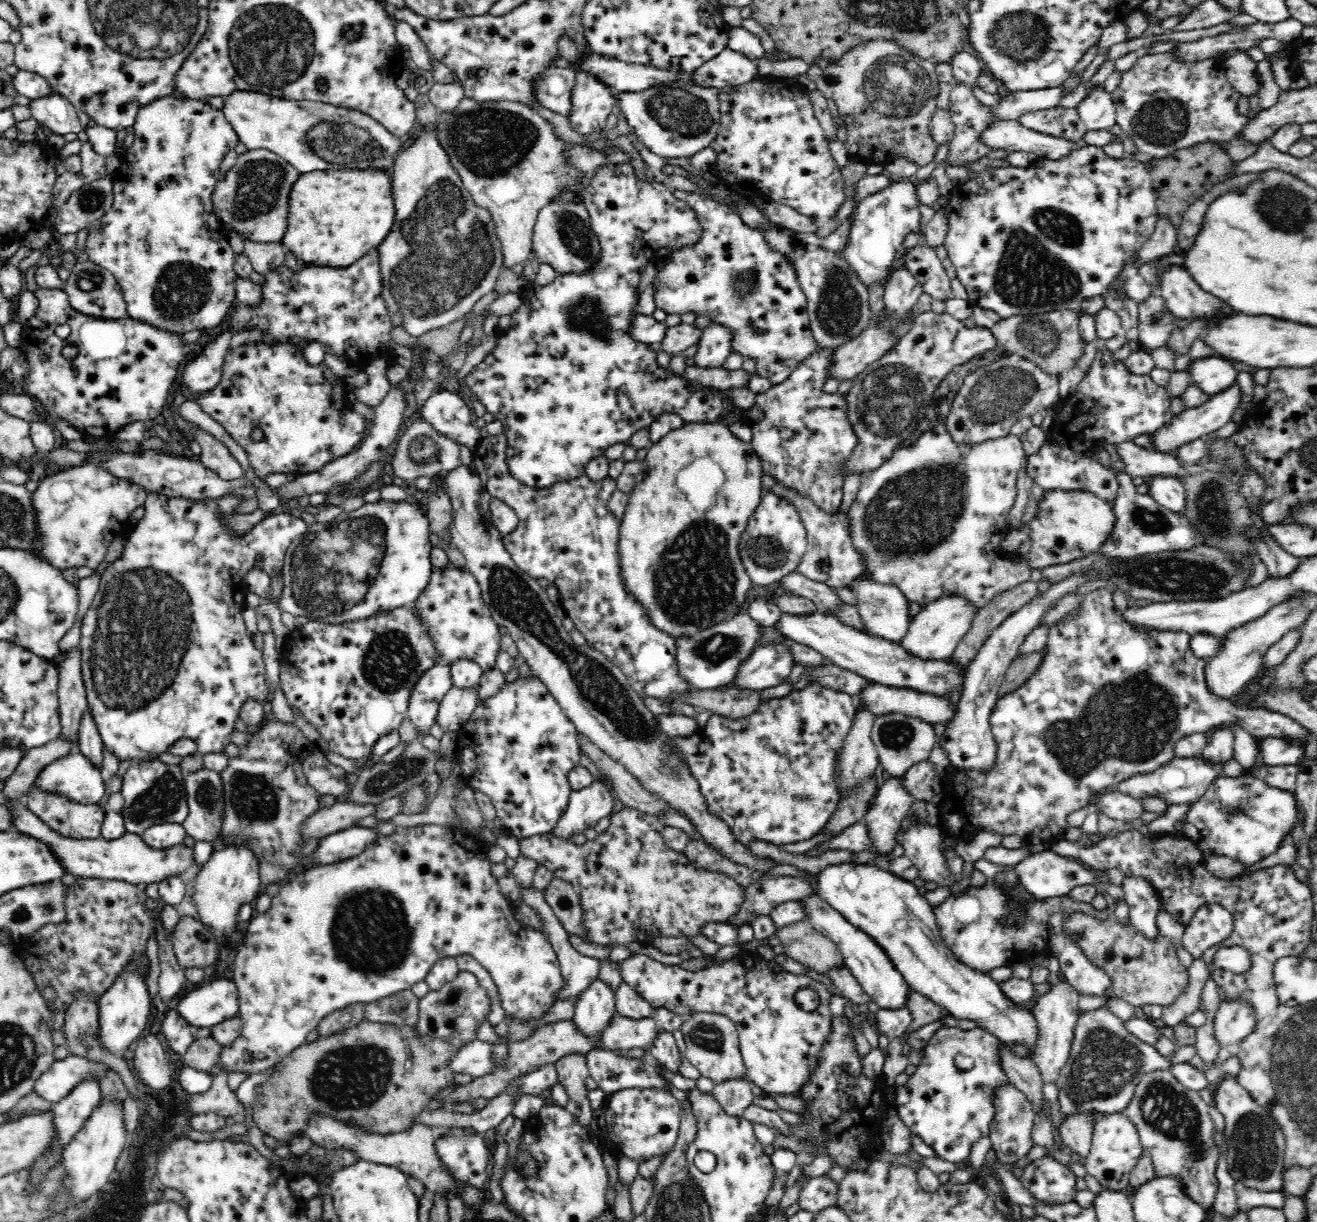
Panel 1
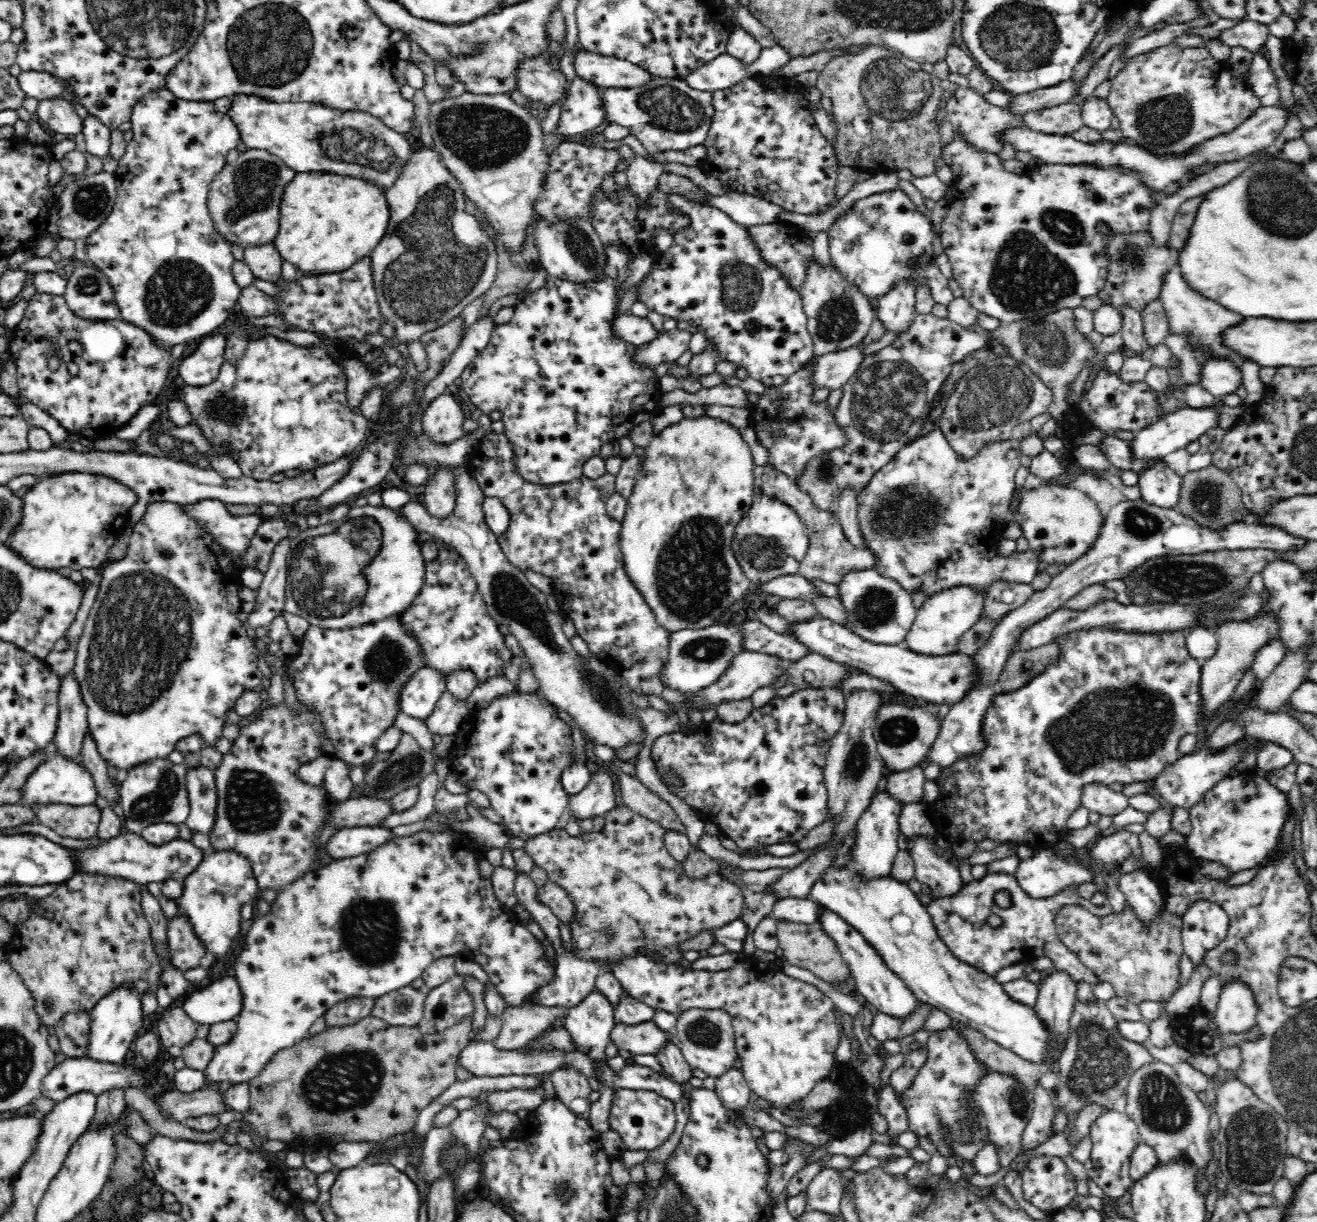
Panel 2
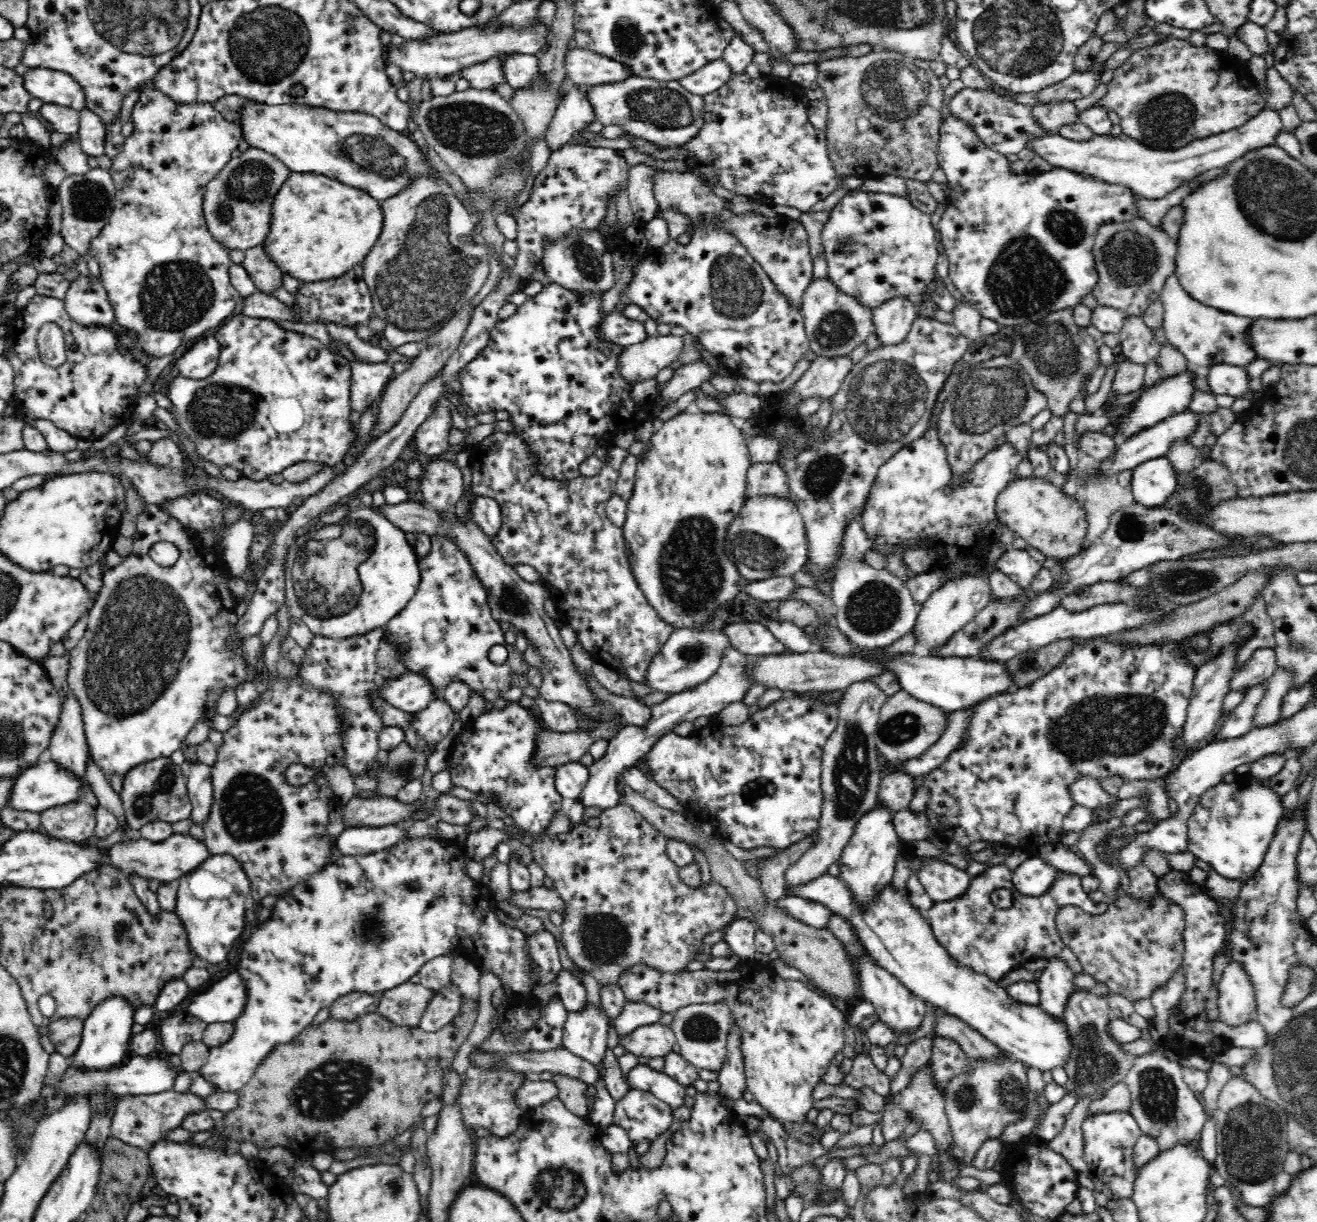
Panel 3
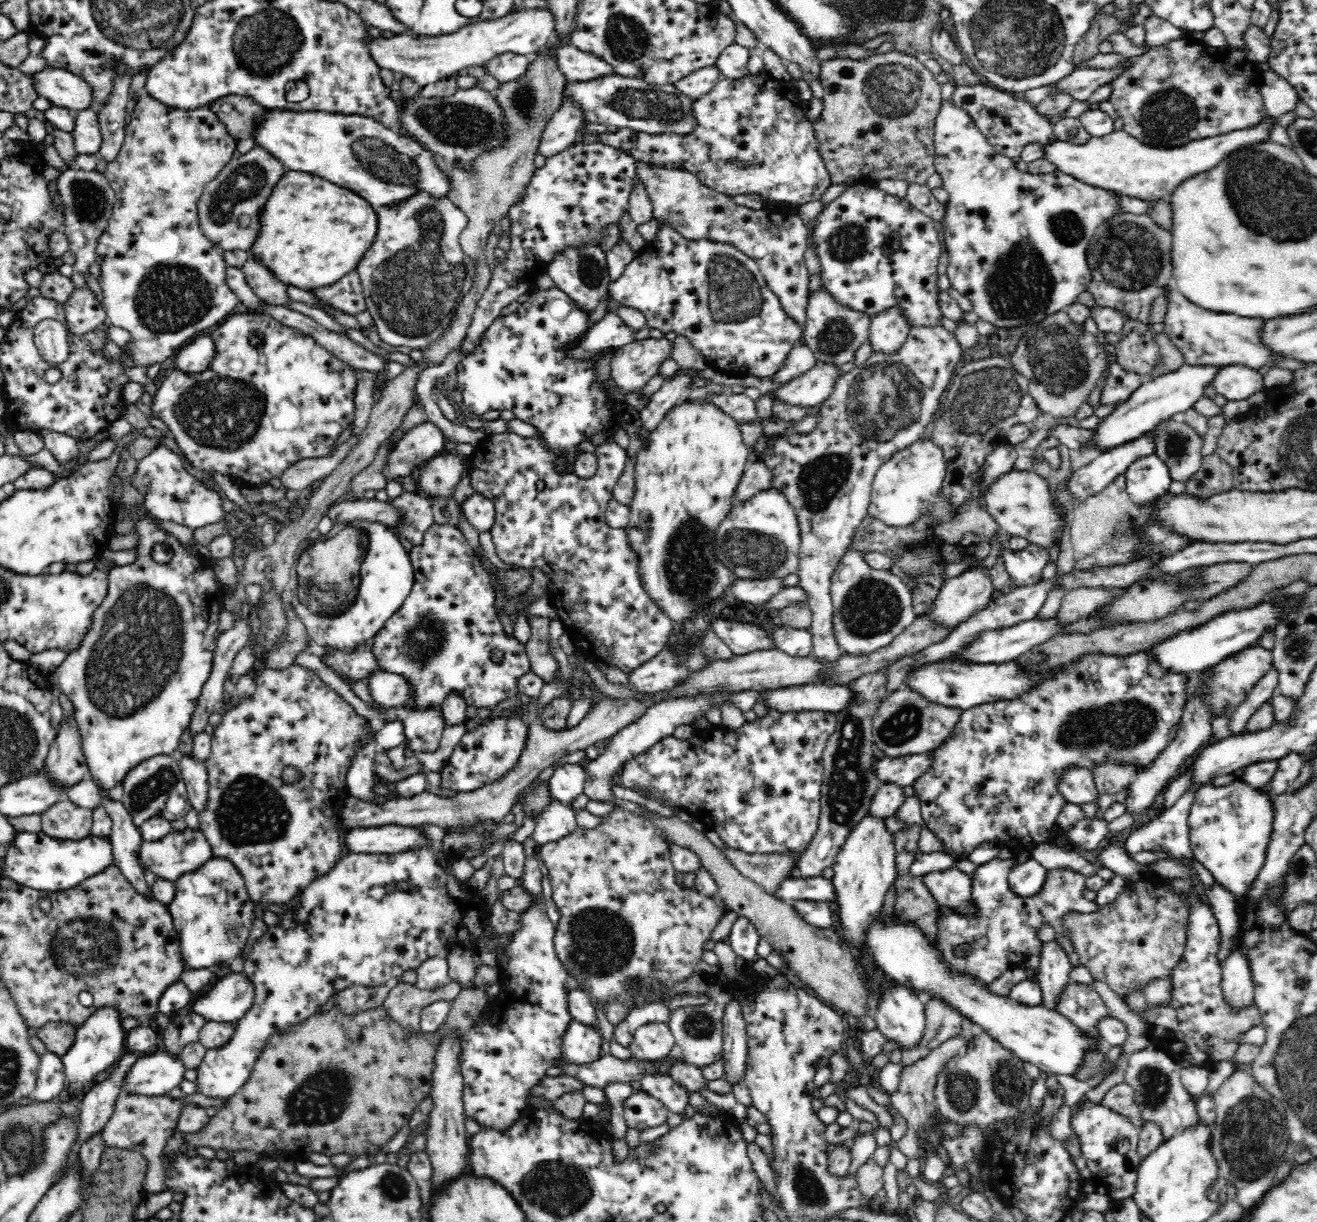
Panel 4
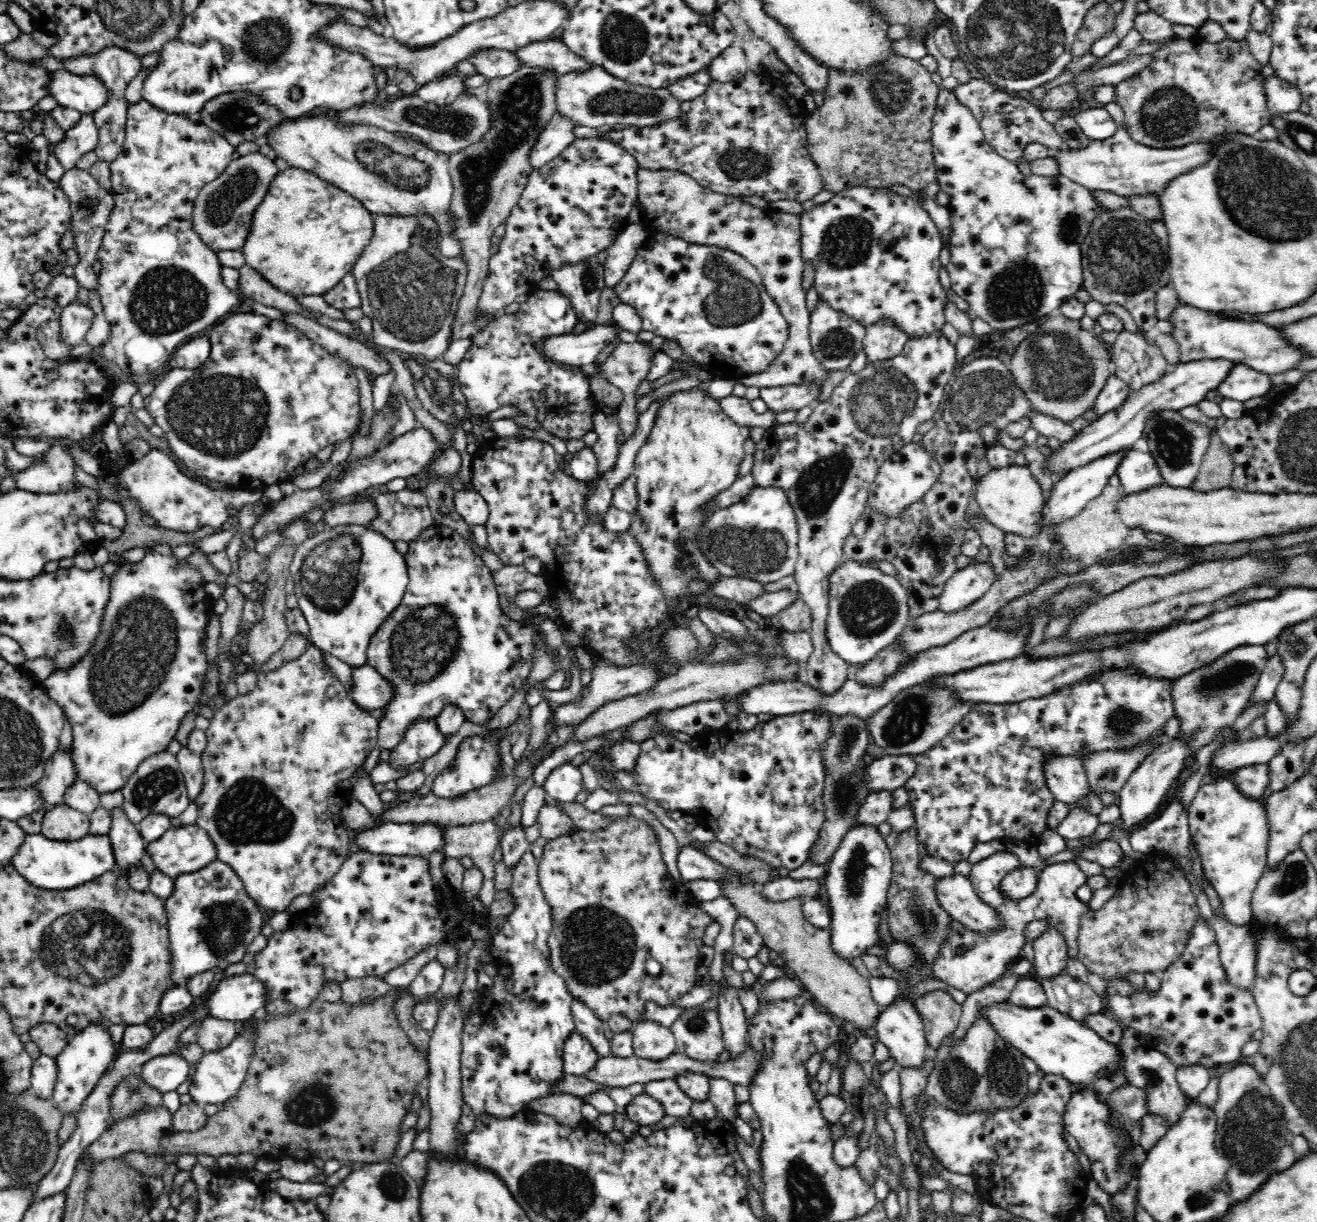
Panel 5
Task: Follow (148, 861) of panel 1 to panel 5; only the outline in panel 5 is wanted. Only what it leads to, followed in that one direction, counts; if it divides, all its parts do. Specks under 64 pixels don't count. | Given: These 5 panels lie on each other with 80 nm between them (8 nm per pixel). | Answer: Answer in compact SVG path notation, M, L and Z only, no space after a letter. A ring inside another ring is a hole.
M196 823L172 827L159 840L148 843L146 846L148 846L148 851L152 855L148 860L152 860L155 868L160 868L164 875L170 876L172 879L200 871L200 868L204 868L204 865L218 860L216 845L212 843L208 832L198 827Z

